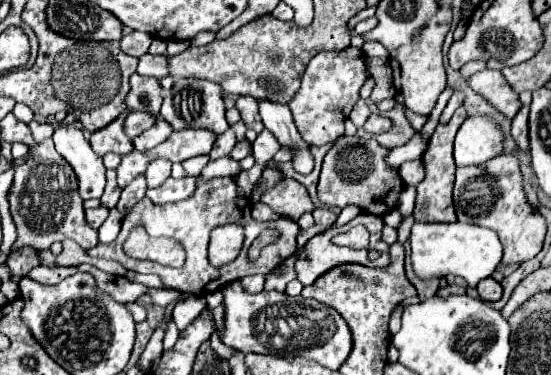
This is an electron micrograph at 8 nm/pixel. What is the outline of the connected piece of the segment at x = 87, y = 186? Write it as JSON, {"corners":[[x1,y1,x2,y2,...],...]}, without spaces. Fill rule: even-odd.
{"corners":[[56,126,52,140,58,154,72,166,82,200,100,198,106,186,106,168,102,158,90,148,82,130,74,126]]}

